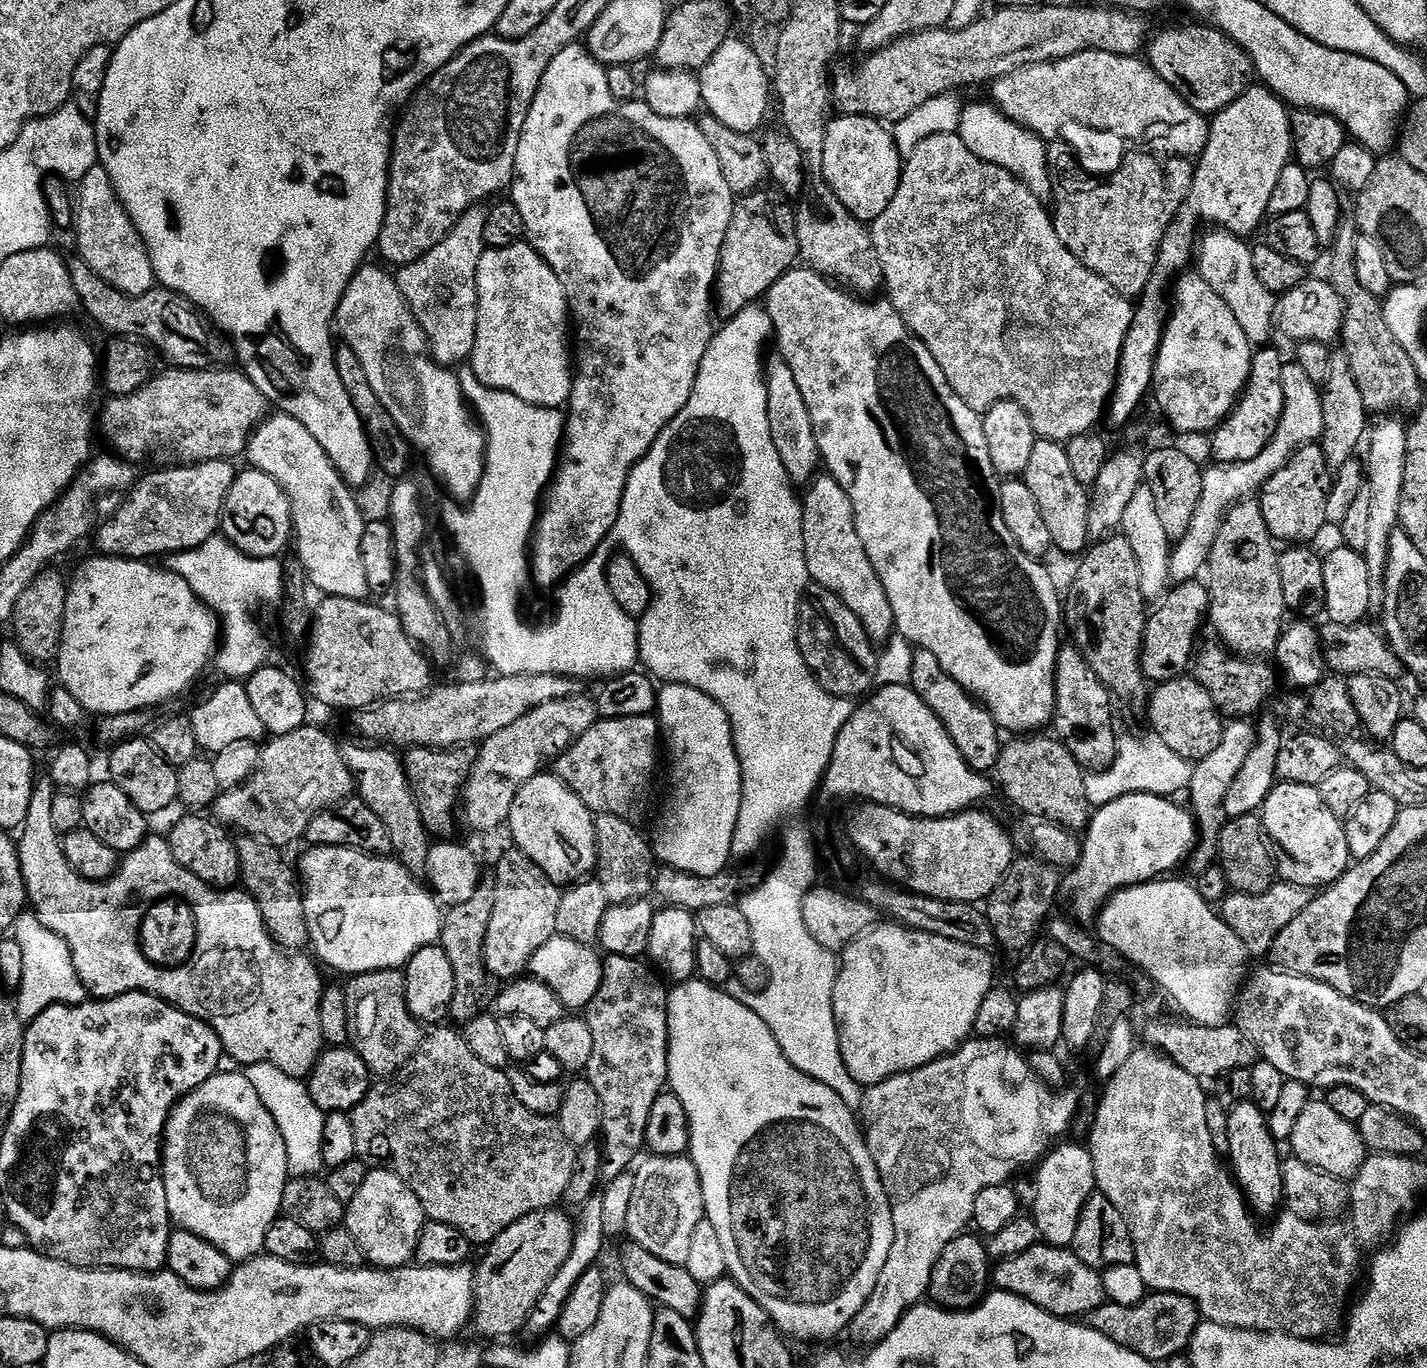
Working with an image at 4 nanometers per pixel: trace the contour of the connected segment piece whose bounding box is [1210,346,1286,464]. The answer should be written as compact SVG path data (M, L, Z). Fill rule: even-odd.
M1260 346L1253 351L1252 365L1250 366L1250 378L1248 385L1240 394L1240 399L1237 400L1235 406L1232 407L1231 414L1221 422L1220 427L1211 433L1212 439L1212 456L1213 461L1220 464L1230 464L1233 462L1243 462L1252 460L1257 454L1264 449L1272 437L1276 435L1280 419L1284 413L1286 406L1286 390L1284 389L1284 366L1286 363L1285 357L1280 357L1280 352L1273 346Z

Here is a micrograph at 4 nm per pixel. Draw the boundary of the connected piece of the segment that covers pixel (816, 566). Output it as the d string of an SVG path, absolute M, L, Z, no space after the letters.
M820 474L807 485L808 493L803 493L804 545L806 546L806 566L812 584L821 584L830 590L862 622L866 634L877 646L887 645L896 632L894 610L886 590L858 538L858 526L854 506L848 497L848 490L840 485L833 476Z

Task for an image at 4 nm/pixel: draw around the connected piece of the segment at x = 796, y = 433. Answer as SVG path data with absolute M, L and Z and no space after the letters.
M769 355L764 381L770 418L770 438L774 438L778 458L782 458L782 466L786 466L786 474L793 482L811 481L821 471L822 461L818 450L818 438L814 438L814 422L810 422L810 410L806 410L806 401L802 399L802 390L798 390L794 370L790 370L783 356Z

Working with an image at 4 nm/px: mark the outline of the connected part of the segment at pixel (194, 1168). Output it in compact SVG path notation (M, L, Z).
M236 1071L217 1072L173 1108L164 1127L162 1167L166 1202L173 1225L218 1246L218 1250L234 1262L243 1262L264 1252L266 1234L273 1222L282 1216L282 1194L290 1173L286 1142L282 1142L272 1112L266 1110L262 1098L258 1098L258 1090L250 1086L250 1078L246 1078L243 1071Z

